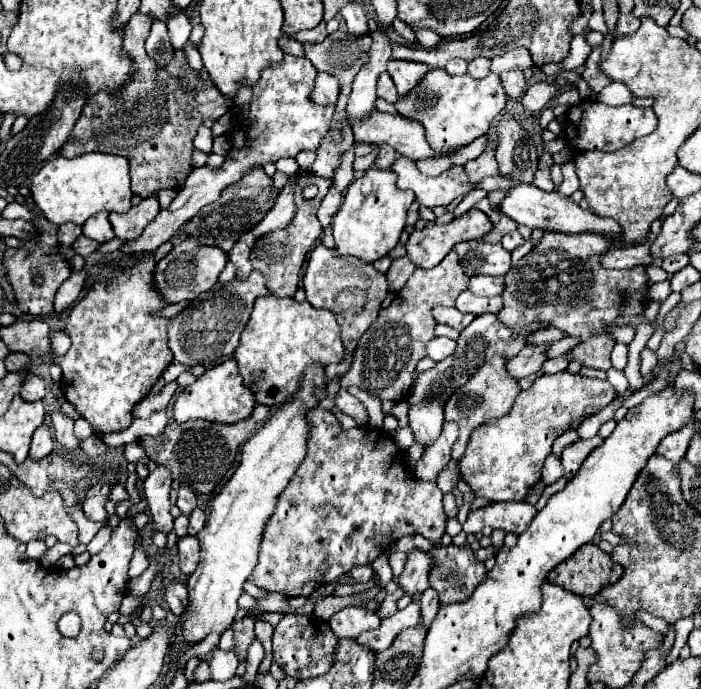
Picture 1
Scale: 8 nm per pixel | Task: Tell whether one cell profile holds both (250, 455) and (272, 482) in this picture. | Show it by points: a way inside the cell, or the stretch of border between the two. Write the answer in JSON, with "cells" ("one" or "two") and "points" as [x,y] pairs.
{"cells":"one","points":[[269,480]]}

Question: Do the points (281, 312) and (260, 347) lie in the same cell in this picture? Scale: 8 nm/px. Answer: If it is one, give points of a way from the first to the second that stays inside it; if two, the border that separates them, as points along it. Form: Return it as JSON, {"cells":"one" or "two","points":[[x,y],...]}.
{"cells":"one","points":[[271,328]]}

